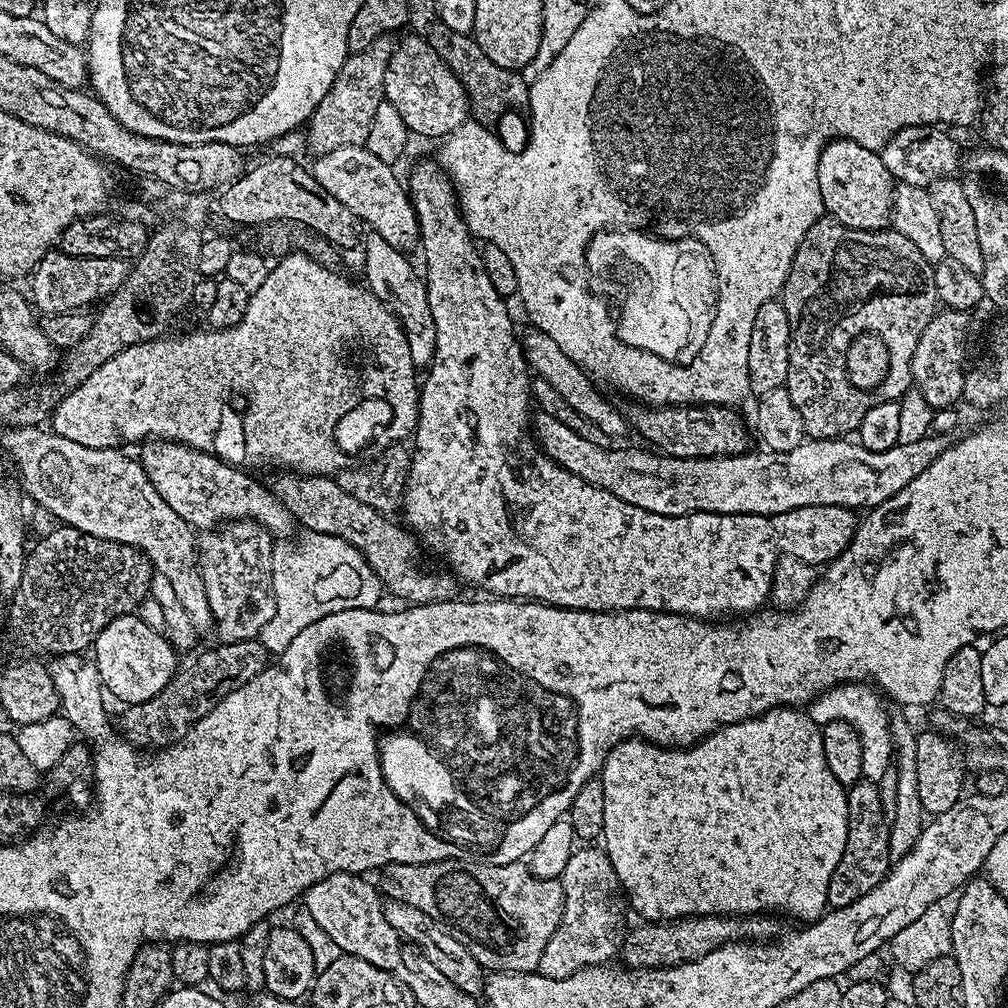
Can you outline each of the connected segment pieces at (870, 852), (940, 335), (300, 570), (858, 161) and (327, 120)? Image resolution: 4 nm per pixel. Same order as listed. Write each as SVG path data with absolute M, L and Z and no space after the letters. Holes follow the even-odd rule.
M859 779L847 789L848 794L848 831L846 850L838 862L834 874L830 878L828 891L828 908L850 906L862 898L862 894L870 894L878 882L888 875L890 857L888 854L888 825L886 815L886 800L880 797L879 783ZM857 832L857 836L856 836Z
M952 309L937 311L919 336L914 358L911 360L913 387L934 410L949 409L957 405L956 402L960 402L963 397L969 319L971 317L965 312Z
M305 531L304 537L301 538L300 544L288 544L292 542L284 542L284 544L275 549L272 553L272 593L276 599L276 609L274 610L274 618L270 625L270 633L272 632L272 644L270 640L270 648L273 653L279 654L286 650L286 646L290 646L290 642L294 642L298 630L306 630L306 626L310 626L310 622L318 622L318 618L326 618L326 614L338 614L338 610L354 610L355 608L375 609L376 604L380 600L380 592L382 593L382 585L380 579L374 574L374 570L366 562L366 558L354 546L350 546L350 542L346 542L337 536L330 534L318 534L317 532Z
M830 140L820 151L818 158L818 190L822 190L822 202L827 215L842 222L847 228L878 232L889 227L892 219L892 189L894 181L890 170L882 162L879 151L867 148L853 140Z
M391 35L379 36L366 46L366 50L351 53L338 70L338 78L334 78L334 86L326 90L326 98L318 102L314 114L308 119L306 135L307 151L313 157L330 154L330 150L339 150L341 146L358 146L366 142L366 134L370 134L370 121L384 98L386 82L386 66L390 66L390 58L394 54L397 41Z

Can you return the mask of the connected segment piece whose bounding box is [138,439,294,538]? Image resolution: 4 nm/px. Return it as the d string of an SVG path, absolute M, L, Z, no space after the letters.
M170 440L145 441L138 459L162 500L193 529L215 530L233 520L252 520L276 538L288 538L294 529L290 510L278 502L267 483L259 484L240 468L203 449L188 448Z

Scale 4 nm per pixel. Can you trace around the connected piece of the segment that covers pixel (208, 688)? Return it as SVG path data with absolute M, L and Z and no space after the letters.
M257 638L242 642L217 643L217 648L208 648L189 668L181 667L172 681L154 698L141 704L129 704L118 720L118 728L124 739L141 750L168 748L186 738L193 724L198 723L226 694L234 694L238 686L246 686L250 678L258 678L270 663L270 652L265 641Z

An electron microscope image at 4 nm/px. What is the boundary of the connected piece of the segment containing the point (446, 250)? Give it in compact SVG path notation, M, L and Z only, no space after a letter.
M439 163L420 164L409 176L406 176L408 195L412 197L412 209L416 212L416 220L420 224L419 247L424 247L424 269L422 275L428 286L430 314L434 314L434 330L436 331L436 349L430 365L428 377L423 377L419 385L420 416L416 419L414 435L416 448L411 449L412 469L406 482L404 503L402 505L403 523L418 537L421 545L428 548L436 556L445 560L447 571L457 581L473 584L481 588L481 593L491 594L496 598L525 598L530 602L552 604L556 608L576 608L580 612L629 612L635 608L651 612L673 612L679 616L694 616L698 620L711 621L713 618L736 618L741 614L751 614L763 609L772 595L772 579L776 564L782 556L793 556L813 566L827 565L828 561L838 558L842 550L854 538L858 527L858 516L846 506L802 506L782 514L759 516L758 514L710 514L695 512L689 516L663 516L650 510L642 510L642 506L630 506L630 502L622 502L622 498L614 498L610 490L602 490L598 486L590 486L590 482L582 482L578 474L570 474L570 470L562 470L558 462L554 462L540 449L530 431L530 411L534 401L530 387L530 369L524 358L524 350L518 339L518 332L512 329L512 316L508 313L505 297L490 286L490 278L482 267L480 248L474 239L473 229L469 221L460 213L458 193L448 178L447 172Z

